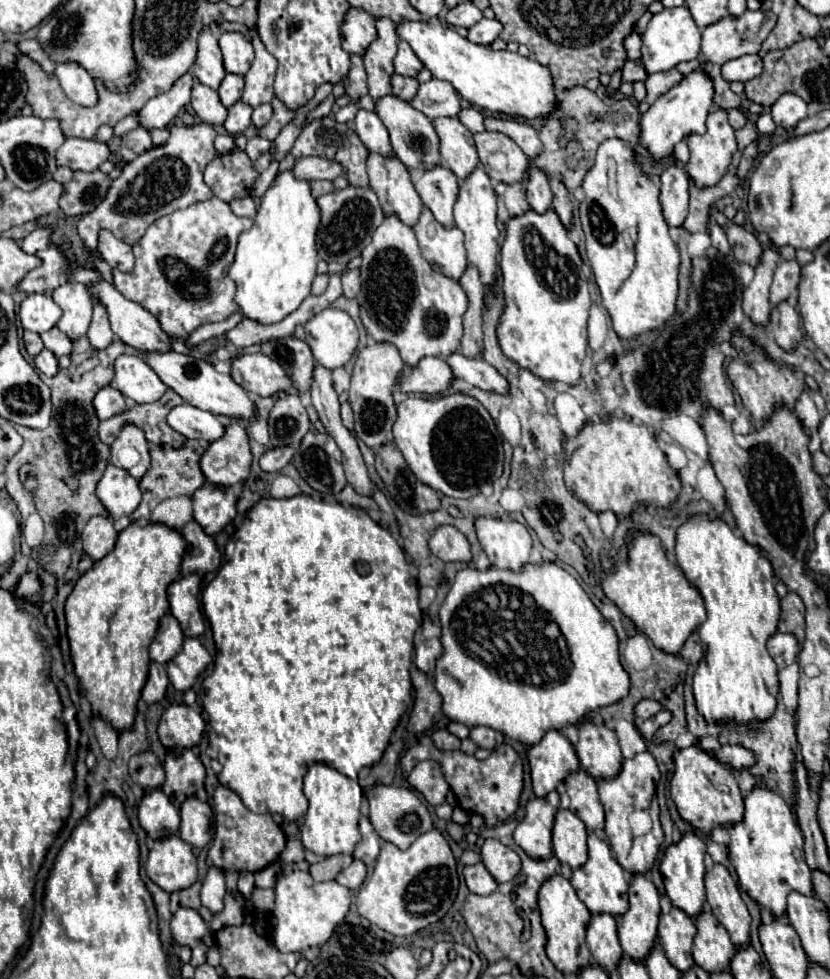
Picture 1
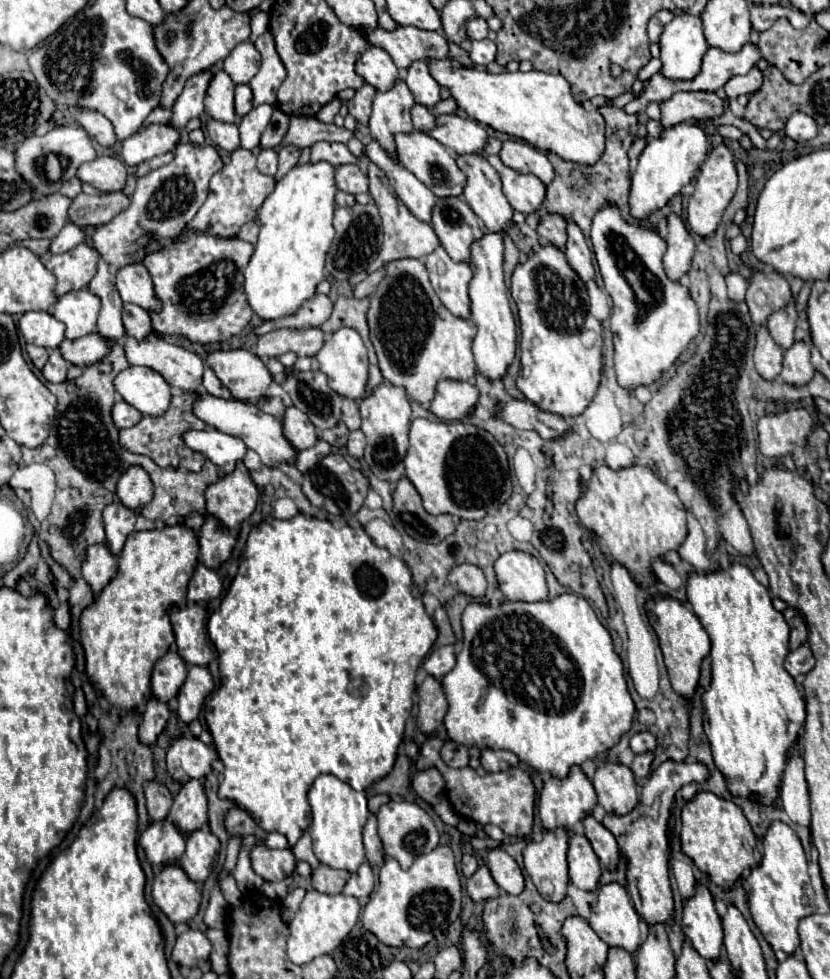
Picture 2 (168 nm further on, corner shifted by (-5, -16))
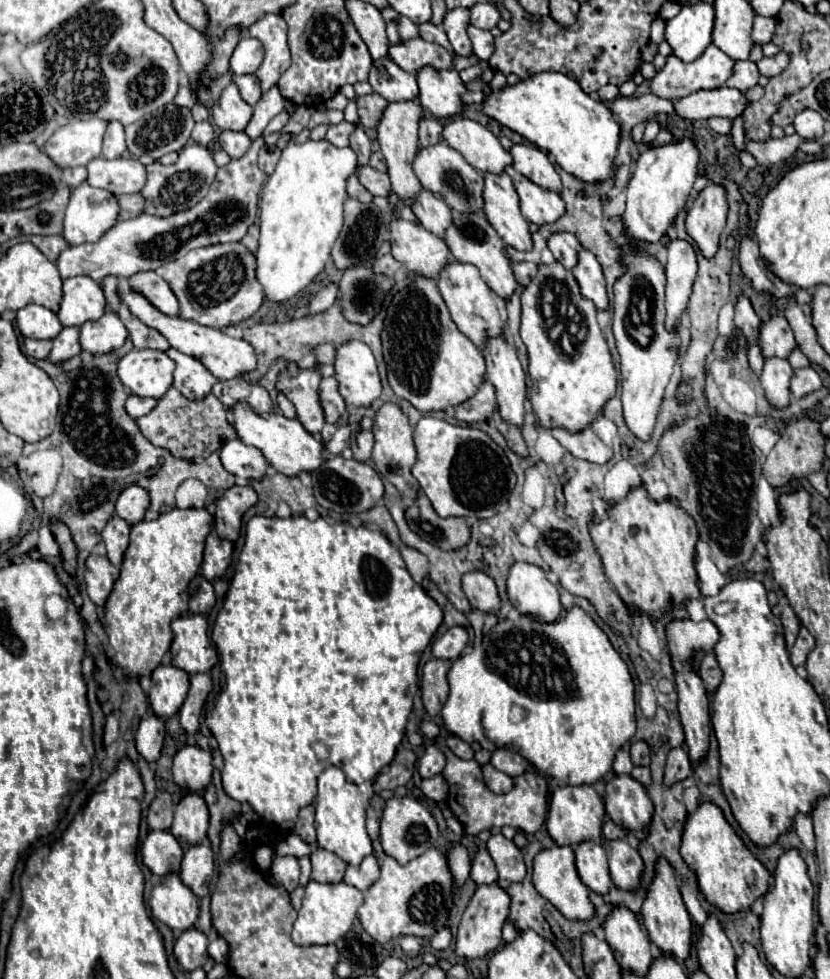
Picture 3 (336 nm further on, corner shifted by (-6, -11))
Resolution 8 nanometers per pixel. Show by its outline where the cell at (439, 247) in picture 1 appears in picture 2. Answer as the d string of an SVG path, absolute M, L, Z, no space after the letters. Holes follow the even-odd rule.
M442 246L424 258L424 266L430 272L432 288L442 304L458 318L470 318L468 284L472 280L472 268L466 262L454 262Z

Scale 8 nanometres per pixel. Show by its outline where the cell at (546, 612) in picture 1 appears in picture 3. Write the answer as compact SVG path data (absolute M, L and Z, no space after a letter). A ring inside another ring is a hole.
M573 605L571 609L567 609L563 613L563 617L559 617L553 623L543 623L543 621L539 621L527 613L519 615L519 619L515 619L515 621L505 619L503 623L507 623L505 631L489 631L489 635L483 637L479 647L473 647L471 653L461 655L459 659L455 659L451 663L451 669L447 675L449 687L451 687L449 699L441 711L445 729L451 731L453 735L457 735L459 739L467 741L467 743L477 741L487 751L495 751L495 749L517 751L527 761L531 761L541 773L559 779L563 785L583 785L583 783L593 783L597 779L603 779L611 771L611 763L613 763L615 753L621 749L621 745L625 745L635 735L635 687L633 687L633 679L631 679L631 673L629 673L625 661L613 649L605 631L579 605Z

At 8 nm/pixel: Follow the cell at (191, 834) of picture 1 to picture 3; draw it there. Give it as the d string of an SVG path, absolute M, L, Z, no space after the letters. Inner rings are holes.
M207 839L201 843L189 847L183 855L181 863L181 881L191 887L191 891L197 897L205 897L209 893L209 881L215 871L215 859L213 859L213 849Z

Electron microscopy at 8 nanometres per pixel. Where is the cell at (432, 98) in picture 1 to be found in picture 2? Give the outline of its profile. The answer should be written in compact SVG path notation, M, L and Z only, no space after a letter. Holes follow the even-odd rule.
M444 114L436 118L436 128L430 132L446 148L454 150L458 156L464 154L484 154L488 134L476 120L460 118L458 114Z

